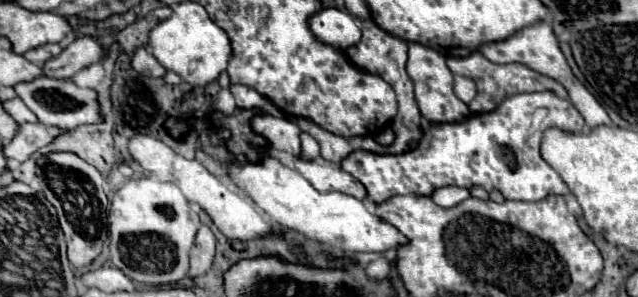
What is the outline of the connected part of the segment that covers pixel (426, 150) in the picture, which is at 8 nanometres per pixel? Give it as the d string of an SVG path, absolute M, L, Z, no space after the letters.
M553 92L517 94L517 96L503 100L493 112L475 114L455 124L431 124L425 130L419 146L405 154L379 156L379 154L371 154L365 150L355 150L349 158L343 160L343 170L355 176L367 188L367 194L369 194L367 198L377 204L399 194L429 196L435 188L441 188L441 186L459 186L467 190L473 186L481 186L487 192L499 190L505 196L505 200L543 200L551 194L569 194L567 184L539 154L543 130L551 126L563 128L569 132L581 132L585 128L585 120L577 112L577 108L571 104L571 100L563 100L555 96Z

